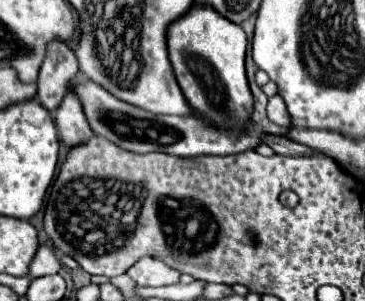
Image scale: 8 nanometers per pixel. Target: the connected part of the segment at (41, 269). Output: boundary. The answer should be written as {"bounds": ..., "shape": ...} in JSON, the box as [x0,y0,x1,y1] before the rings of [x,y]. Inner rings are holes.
{"bounds":[29,244,61,278],"shape":[[[39,244],[31,264],[29,264],[29,278],[41,278],[47,274],[57,274],[61,270],[61,262],[55,250],[47,244]]]}

